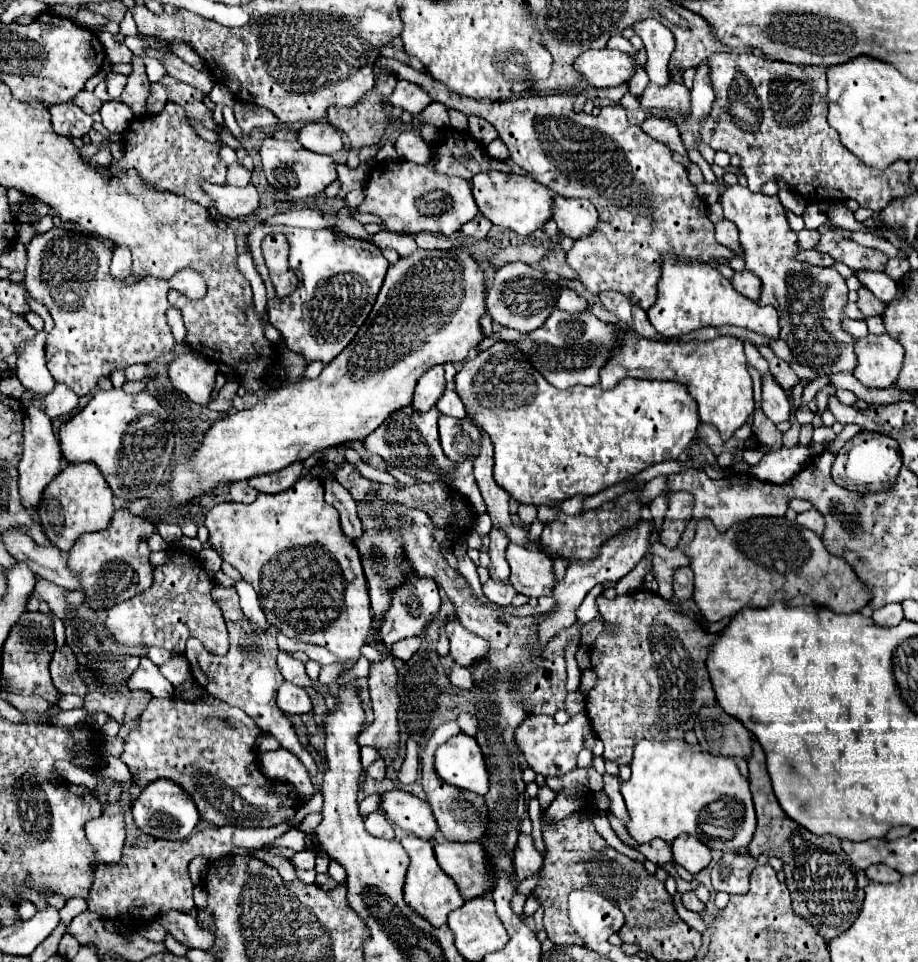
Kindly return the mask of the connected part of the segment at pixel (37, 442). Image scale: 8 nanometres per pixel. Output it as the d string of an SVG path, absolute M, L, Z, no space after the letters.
M36 406L28 408L26 416L24 416L24 454L22 454L22 460L18 464L18 474L20 474L18 484L20 484L22 504L26 508L38 510L40 498L42 498L42 492L44 492L46 484L56 474L60 474L62 468L64 468L64 464L62 464L62 452L60 452L60 444L58 444L58 438L54 434L50 418L42 410L38 410Z

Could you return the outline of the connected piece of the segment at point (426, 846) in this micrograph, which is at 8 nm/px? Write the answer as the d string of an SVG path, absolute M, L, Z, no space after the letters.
M406 836L402 838L402 846L410 856L410 868L408 868L406 886L404 886L404 900L408 902L408 906L412 906L412 910L416 910L416 914L422 914L424 920L440 928L448 922L448 914L464 904L464 898L456 890L456 882L452 882L452 878L446 876L444 870L438 866L432 842L420 840L416 836Z

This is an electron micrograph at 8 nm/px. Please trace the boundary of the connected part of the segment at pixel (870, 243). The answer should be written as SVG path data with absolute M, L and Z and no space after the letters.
M852 232L852 234L850 234L850 238L852 238L852 240L856 240L858 244L862 244L862 246L876 248L876 250L884 252L888 258L892 258L892 256L896 256L896 254L898 254L898 248L894 248L888 240L884 240L884 238L876 236L876 234L872 234L872 232Z

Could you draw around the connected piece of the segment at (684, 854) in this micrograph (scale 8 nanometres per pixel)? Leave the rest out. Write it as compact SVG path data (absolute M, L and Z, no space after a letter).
M678 836L672 842L672 852L674 852L674 862L692 874L698 874L712 860L708 846L698 842L694 836Z

